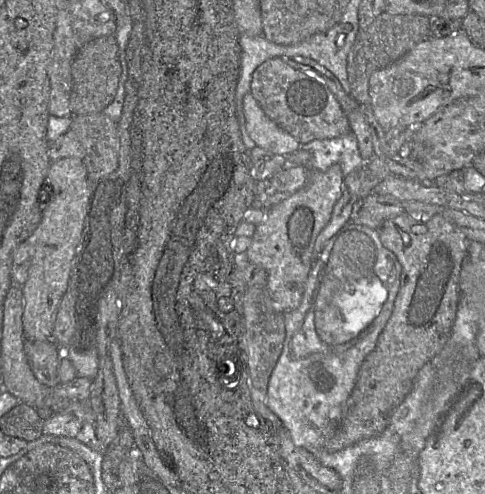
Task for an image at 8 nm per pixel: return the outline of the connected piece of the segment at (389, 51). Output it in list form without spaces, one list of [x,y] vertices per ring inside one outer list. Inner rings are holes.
[[[382,12],[369,26],[359,29],[347,57],[350,96],[364,106],[371,106],[369,81],[371,75],[399,60],[418,43],[431,37],[432,18],[423,15],[392,15]]]

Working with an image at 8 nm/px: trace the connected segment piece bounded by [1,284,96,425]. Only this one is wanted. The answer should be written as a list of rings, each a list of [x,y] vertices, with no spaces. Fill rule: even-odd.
[[[12,284],[4,301],[4,317],[1,342],[1,373],[3,390],[10,392],[21,402],[27,403],[35,409],[39,407],[50,408],[57,412],[74,414],[83,424],[95,425],[96,416],[88,400],[79,401],[57,397],[52,388],[42,384],[34,375],[25,351],[24,351],[24,329],[23,329],[24,297],[22,287]]]

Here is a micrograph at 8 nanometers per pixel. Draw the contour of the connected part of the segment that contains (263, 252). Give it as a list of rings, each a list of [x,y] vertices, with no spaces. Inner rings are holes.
[[[302,146],[288,157],[288,165],[301,165],[309,170],[308,180],[289,198],[264,210],[264,219],[255,225],[251,245],[246,251],[249,263],[265,269],[266,288],[273,307],[282,313],[296,309],[302,300],[314,262],[316,238],[328,224],[344,188],[344,176],[339,164],[333,164],[326,171],[317,171],[310,168],[310,162],[311,153]]]

